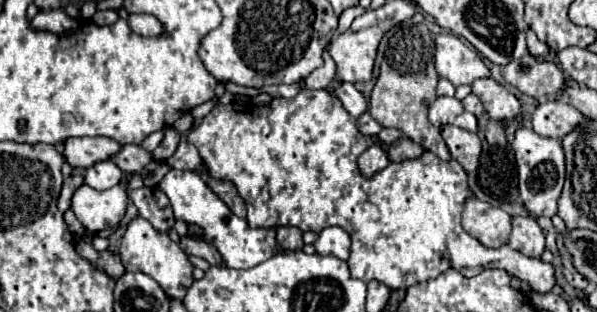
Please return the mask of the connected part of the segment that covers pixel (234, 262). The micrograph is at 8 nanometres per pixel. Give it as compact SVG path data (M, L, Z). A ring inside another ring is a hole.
M171 168L165 174L165 178L159 182L159 188L171 200L175 218L201 226L203 238L207 242L211 242L213 246L217 246L217 250L221 252L221 256L229 268L253 268L253 266L265 262L267 258L279 254L277 240L275 240L275 228L251 228L247 224L247 220L231 214L231 210L225 206L225 202L209 190L209 186L199 178L199 174L195 174L191 170L173 170Z

